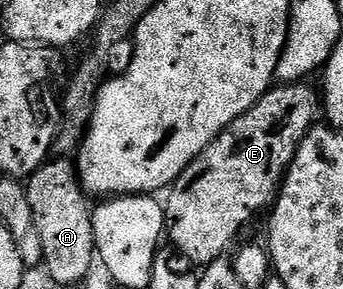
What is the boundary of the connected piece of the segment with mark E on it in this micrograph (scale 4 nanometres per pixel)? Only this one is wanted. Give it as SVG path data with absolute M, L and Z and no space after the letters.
M311 83L280 84L268 89L268 93L246 114L237 118L192 165L180 175L167 193L168 205L164 208L163 223L172 232L172 244L192 264L207 266L221 259L228 247L233 247L232 239L240 232L243 224L248 224L252 216L267 209L275 201L284 174L292 165L296 148L304 140L305 134L314 127L318 117L318 92L311 88Z

